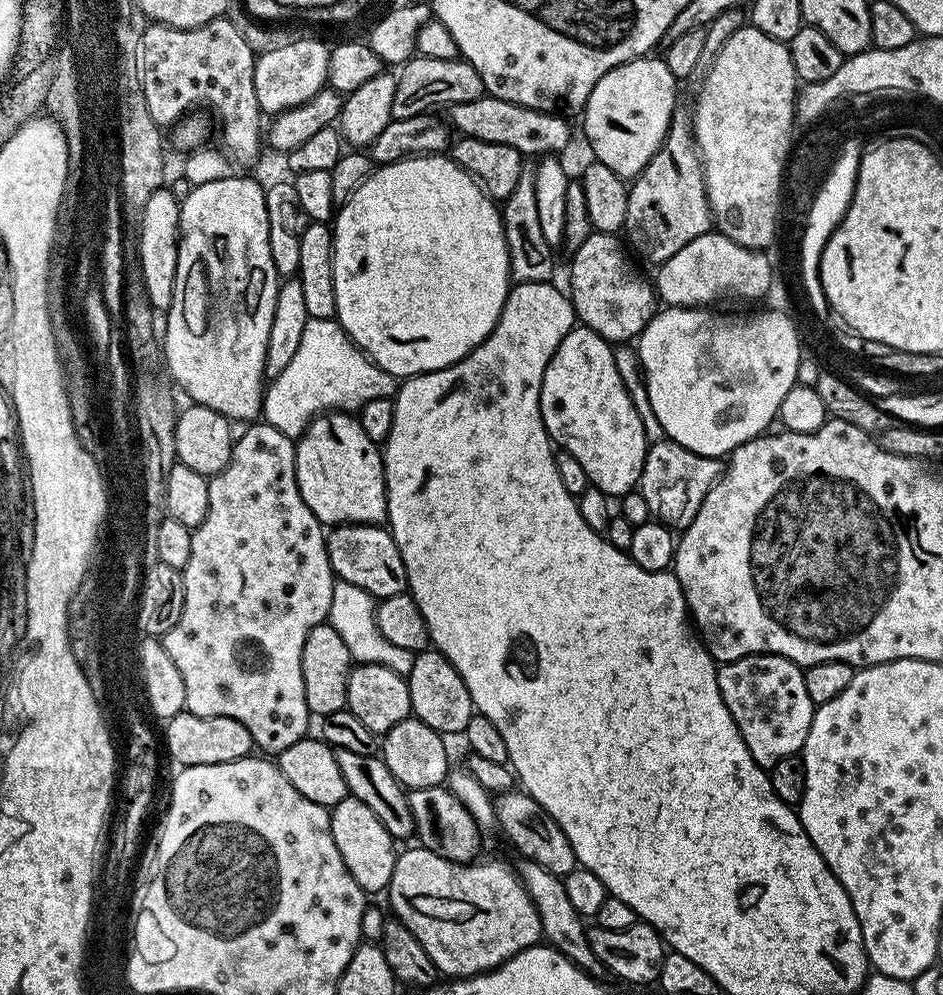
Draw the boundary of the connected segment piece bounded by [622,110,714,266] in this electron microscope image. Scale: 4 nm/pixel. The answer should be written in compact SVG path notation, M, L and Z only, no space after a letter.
M677 110L672 113L668 132L654 158L631 181L622 232L628 235L627 243L632 243L642 259L659 266L678 254L686 242L694 242L694 238L710 231L713 224L704 185L704 165L700 162L696 137L692 135L692 121L687 111Z

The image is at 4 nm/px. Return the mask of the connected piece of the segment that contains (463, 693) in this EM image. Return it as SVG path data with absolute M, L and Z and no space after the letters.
M425 650L415 653L414 666L409 670L406 679L410 690L412 716L415 719L441 734L463 733L474 714L470 690L466 690L466 682L462 682L458 670L450 666L450 662L441 652Z

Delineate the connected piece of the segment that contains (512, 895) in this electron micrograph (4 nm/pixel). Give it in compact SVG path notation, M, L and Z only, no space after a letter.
M415 847L409 852L401 851L396 857L392 881L386 889L387 907L390 912L392 907L391 915L400 920L418 942L422 942L422 950L430 954L430 962L434 962L437 973L444 975L445 972L448 978L476 976L541 943L544 931L538 910L513 869L511 872L500 860L481 859L470 864L450 862L426 847Z

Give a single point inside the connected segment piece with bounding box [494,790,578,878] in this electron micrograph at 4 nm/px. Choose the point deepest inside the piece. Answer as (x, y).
(532, 831)

